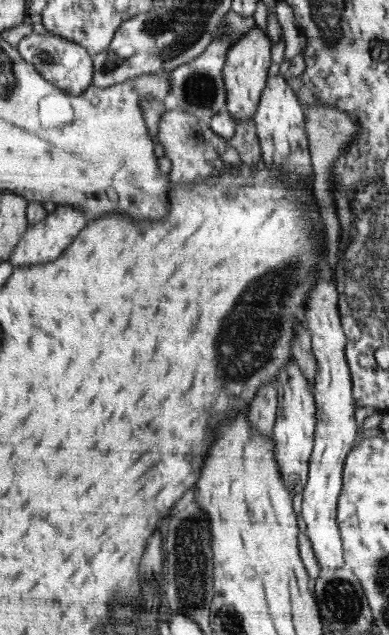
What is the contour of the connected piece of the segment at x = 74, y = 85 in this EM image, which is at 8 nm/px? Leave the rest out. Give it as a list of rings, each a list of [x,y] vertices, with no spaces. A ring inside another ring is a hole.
[[[47,32],[45,34],[31,33],[22,38],[16,47],[29,64],[34,65],[39,72],[62,91],[79,96],[91,87],[94,62],[84,45]]]

